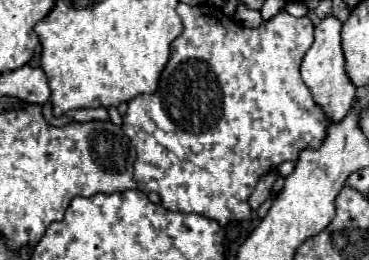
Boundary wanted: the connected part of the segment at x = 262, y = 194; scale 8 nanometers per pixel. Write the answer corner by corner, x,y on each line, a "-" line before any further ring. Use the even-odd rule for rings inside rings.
271,171
271,173
267,173
267,175
263,175
263,177
259,179
255,191
253,191
251,197
249,197
251,209
257,209
257,207
271,195
271,185
273,185
275,177
277,177
277,171

